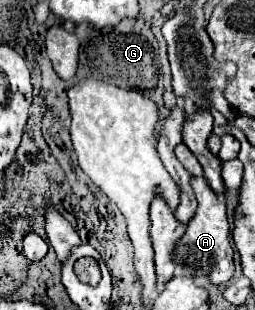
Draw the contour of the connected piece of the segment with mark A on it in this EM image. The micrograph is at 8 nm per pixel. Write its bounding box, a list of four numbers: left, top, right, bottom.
[175,178,235,284]

